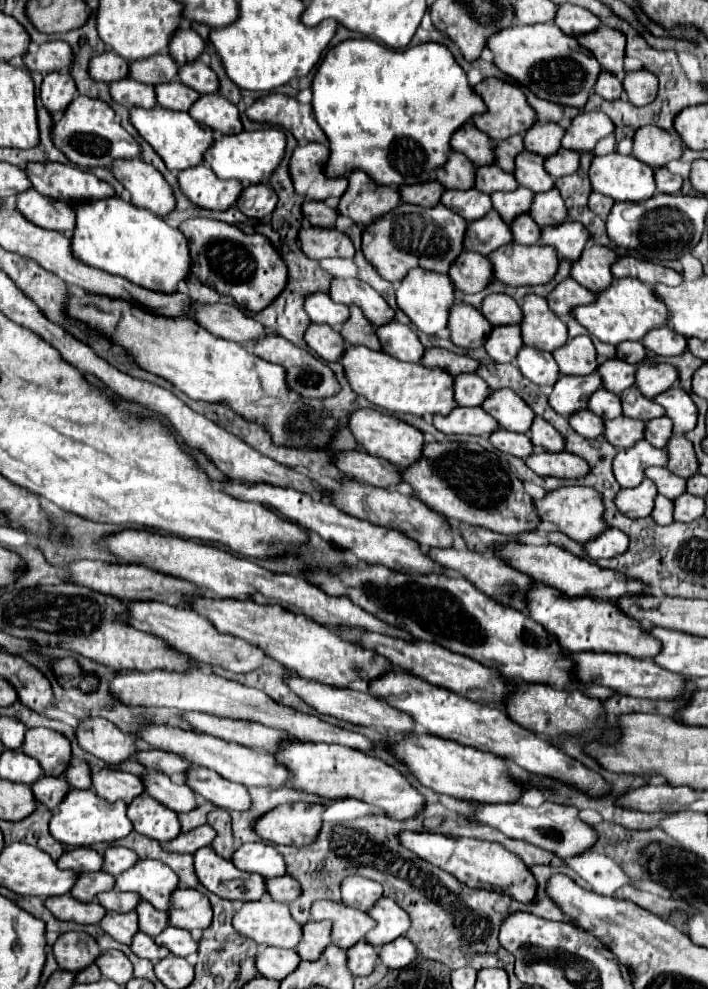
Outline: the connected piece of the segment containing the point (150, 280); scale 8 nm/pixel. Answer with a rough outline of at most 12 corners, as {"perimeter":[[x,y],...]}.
{"perimeter":[[118,195],[74,207],[74,255],[158,293],[190,279],[188,239]]}

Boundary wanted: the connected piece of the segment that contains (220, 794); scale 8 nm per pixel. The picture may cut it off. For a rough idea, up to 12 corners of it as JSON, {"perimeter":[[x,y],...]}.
{"perimeter":[[190,769],[186,783],[216,807],[248,811],[250,793],[210,769]]}

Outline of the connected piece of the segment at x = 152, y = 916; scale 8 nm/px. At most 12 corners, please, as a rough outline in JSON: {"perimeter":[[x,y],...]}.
{"perimeter":[[142,901],[140,931],[156,937],[168,927],[168,913]]}

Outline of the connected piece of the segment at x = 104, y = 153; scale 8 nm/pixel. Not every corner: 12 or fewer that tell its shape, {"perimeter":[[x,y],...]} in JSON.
{"perimeter":[[78,95],[52,127],[78,167],[140,159],[112,107]]}

